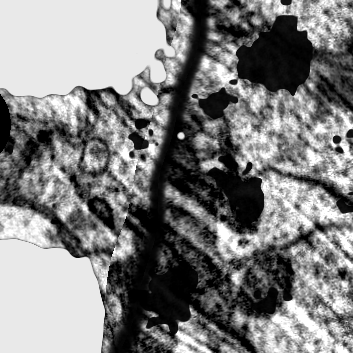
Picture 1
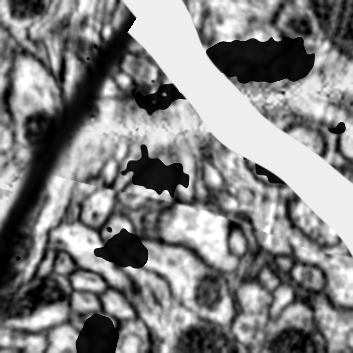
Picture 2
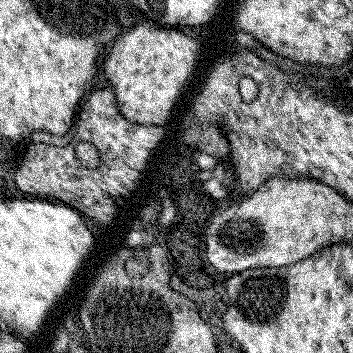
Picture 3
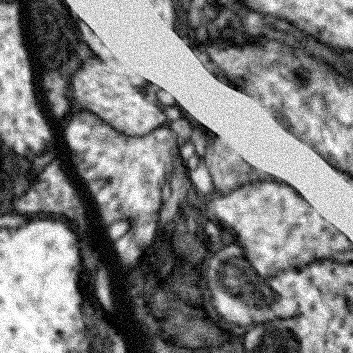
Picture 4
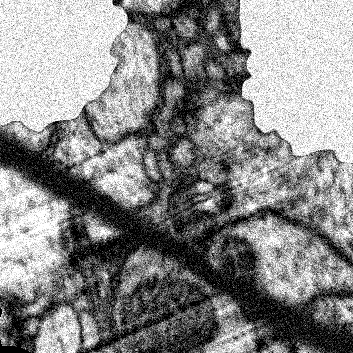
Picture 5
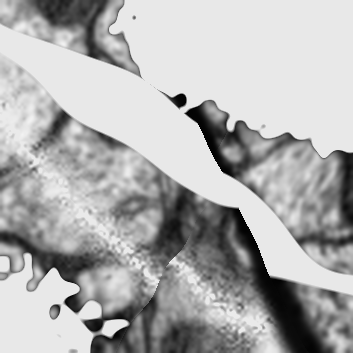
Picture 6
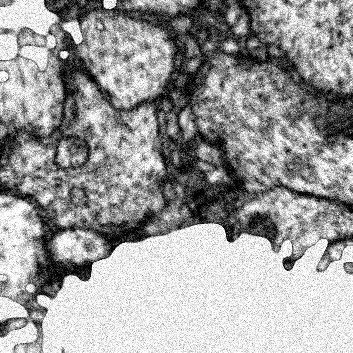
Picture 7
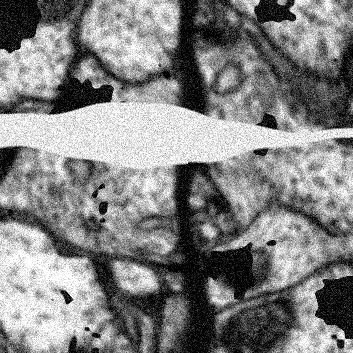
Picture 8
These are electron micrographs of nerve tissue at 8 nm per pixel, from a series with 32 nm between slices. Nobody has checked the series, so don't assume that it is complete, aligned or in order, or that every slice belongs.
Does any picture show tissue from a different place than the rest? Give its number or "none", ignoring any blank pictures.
2

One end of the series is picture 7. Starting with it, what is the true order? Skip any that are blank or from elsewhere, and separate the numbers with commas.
7, 1, 5, 3, 8, 6, 4

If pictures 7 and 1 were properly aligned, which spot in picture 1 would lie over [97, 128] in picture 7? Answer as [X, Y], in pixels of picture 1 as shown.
[116, 134]

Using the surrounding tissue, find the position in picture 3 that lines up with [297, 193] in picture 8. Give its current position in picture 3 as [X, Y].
[313, 162]

